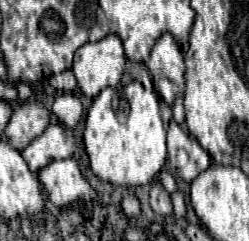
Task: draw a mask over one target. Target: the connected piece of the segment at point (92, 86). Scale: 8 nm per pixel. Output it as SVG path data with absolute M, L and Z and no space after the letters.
M108 34L94 44L84 44L78 48L72 72L82 94L94 98L102 88L116 88L120 84L124 64L126 56L122 40L116 34Z

